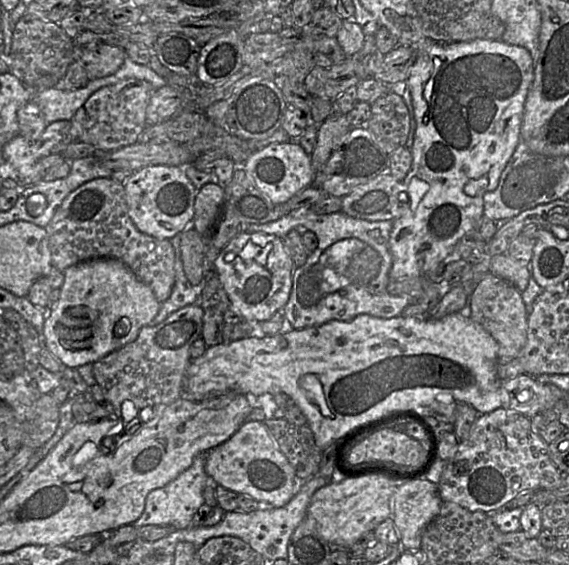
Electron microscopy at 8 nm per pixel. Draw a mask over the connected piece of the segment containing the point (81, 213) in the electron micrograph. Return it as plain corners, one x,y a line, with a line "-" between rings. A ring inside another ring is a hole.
111,177
93,179
72,191
56,209
45,229
48,234
52,266
60,271
94,258
116,258
123,261
141,281
151,288
160,303
171,295
175,282
174,246
169,239
158,239
136,228
128,213
124,186

